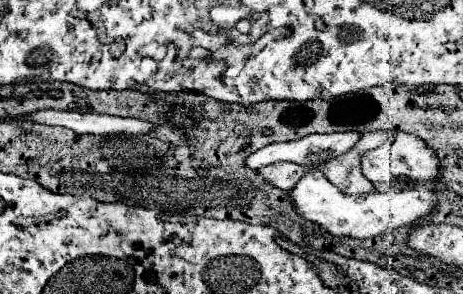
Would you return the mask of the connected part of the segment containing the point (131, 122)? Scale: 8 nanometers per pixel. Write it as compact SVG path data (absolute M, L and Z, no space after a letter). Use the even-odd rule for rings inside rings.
M38 110L22 120L34 120L52 126L64 126L78 134L150 134L152 124L136 118L114 118L98 114L80 114L80 112L58 112L58 110Z

